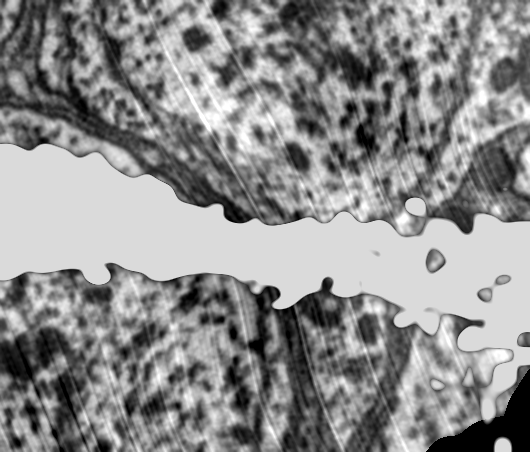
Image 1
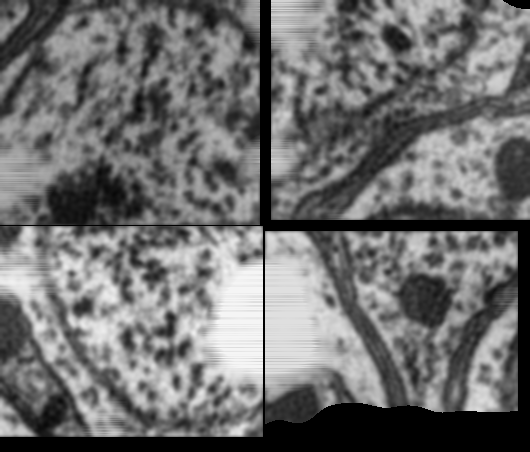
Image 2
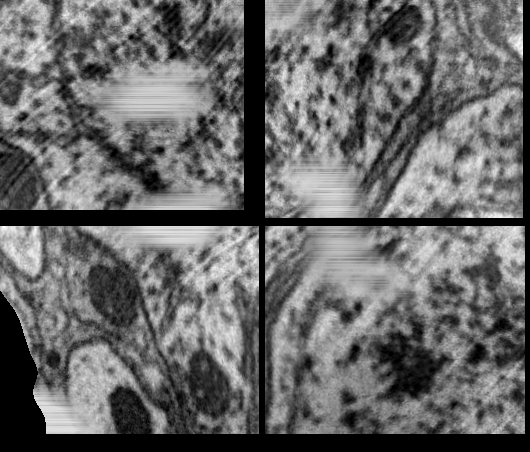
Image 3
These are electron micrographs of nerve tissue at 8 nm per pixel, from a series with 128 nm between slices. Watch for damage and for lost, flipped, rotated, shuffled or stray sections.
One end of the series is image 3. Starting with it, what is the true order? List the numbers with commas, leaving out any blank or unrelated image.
3, 1, 2

